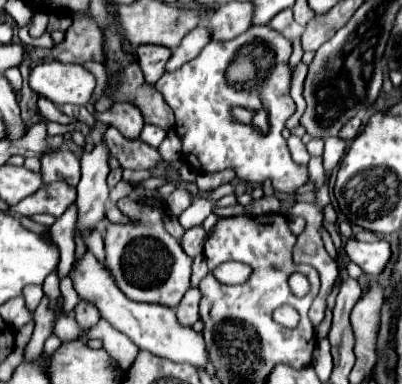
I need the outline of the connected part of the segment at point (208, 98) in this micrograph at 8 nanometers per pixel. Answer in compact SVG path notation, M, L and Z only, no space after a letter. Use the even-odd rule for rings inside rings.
M252 25L246 33L238 35L236 39L208 43L196 59L188 61L186 65L182 65L180 69L176 69L172 73L162 75L162 79L156 81L154 87L164 95L166 103L172 107L175 116L174 131L178 133L178 137L182 141L182 157L184 157L186 165L190 165L192 171L214 173L214 171L232 169L238 179L248 181L252 185L262 183L266 179L272 179L274 187L286 195L294 195L296 189L300 189L302 185L308 183L308 167L292 161L286 139L282 137L282 129L284 129L288 117L292 117L296 111L296 105L290 97L290 67L288 67L290 55L292 55L292 43L280 31L276 31L268 25L262 25L262 27ZM244 45L262 45L262 71L260 73L250 73L252 71L252 67L250 67L246 71L246 77L236 75L240 71L236 71L234 59ZM232 107L244 107L244 109L254 111L254 113L266 111L268 123L270 123L268 133L260 133L258 127L254 127L254 125L236 123L232 119L232 113L230 113Z

